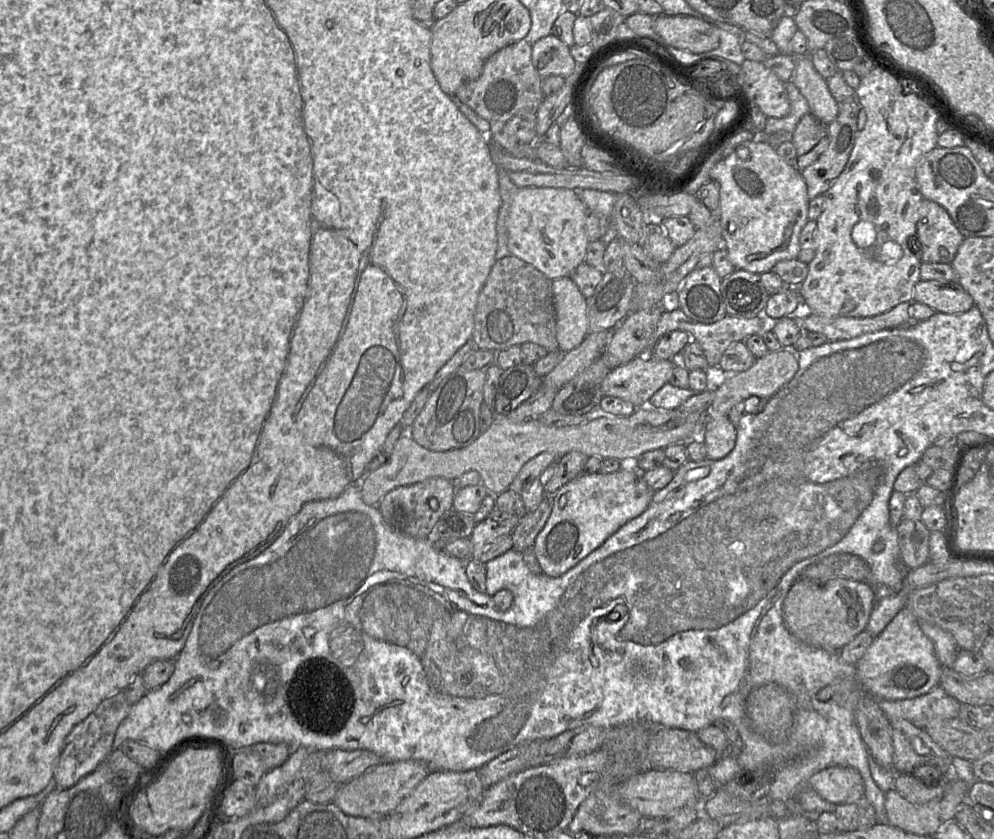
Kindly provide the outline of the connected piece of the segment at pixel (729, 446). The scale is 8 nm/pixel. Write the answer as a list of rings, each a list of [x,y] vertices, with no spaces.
[[[728,416],[710,417],[704,425],[702,440],[707,448],[707,458],[721,460],[735,447],[736,428]]]

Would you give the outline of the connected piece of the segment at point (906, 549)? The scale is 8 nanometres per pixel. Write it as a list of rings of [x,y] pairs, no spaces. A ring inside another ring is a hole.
[[[903,517],[895,528],[902,564],[912,570],[927,563],[930,531],[924,523]]]

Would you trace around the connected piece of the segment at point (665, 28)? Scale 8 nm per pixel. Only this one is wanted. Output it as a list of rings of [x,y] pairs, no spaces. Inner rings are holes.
[[[665,12],[653,17],[653,29],[666,41],[666,46],[669,44],[679,50],[699,54],[717,49],[720,45],[720,29],[703,20]]]

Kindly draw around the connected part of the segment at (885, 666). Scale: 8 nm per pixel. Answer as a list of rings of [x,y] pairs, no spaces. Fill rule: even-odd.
[[[906,606],[874,638],[855,667],[862,689],[874,699],[883,700],[911,699],[927,694],[939,685],[943,668],[932,641],[922,632],[919,620]]]

